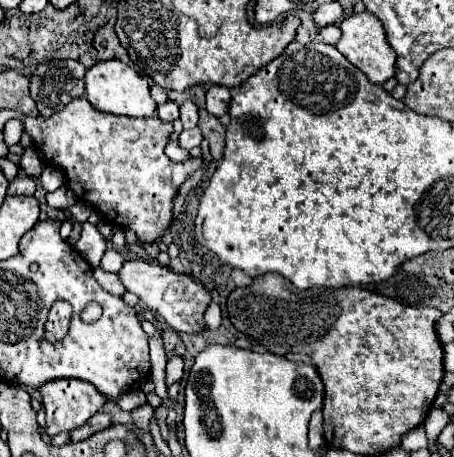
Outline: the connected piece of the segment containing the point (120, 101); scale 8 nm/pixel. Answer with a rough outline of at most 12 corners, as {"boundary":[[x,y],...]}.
{"boundary":[[111,59],[87,69],[87,101],[103,113],[153,117],[147,81]]}

